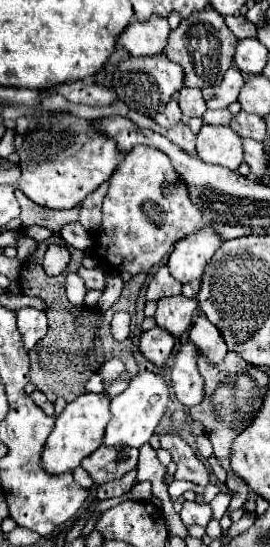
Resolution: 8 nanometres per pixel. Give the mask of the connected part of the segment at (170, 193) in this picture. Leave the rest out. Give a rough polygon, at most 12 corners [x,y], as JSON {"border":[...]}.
{"border":[[138,146],[110,178],[96,254],[148,274],[204,222],[170,160]]}

